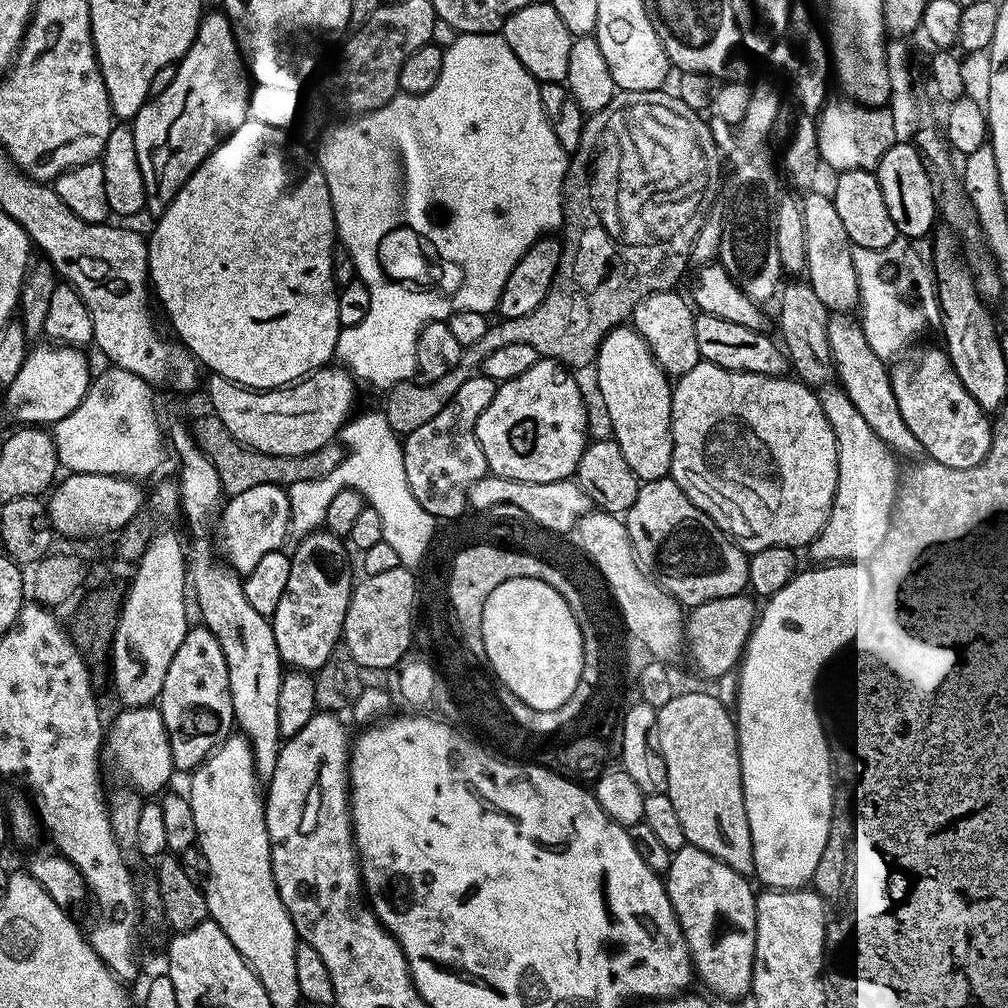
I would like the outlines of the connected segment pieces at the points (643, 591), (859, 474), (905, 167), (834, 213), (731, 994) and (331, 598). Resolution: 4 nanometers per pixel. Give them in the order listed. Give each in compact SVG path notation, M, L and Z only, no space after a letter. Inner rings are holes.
M593 510L588 512L574 529L574 540L581 552L604 576L612 591L612 599L620 609L624 628L636 640L652 651L655 659L672 662L686 648L684 625L686 612L680 601L664 591L659 583L642 567L628 537L628 525L619 515Z
M825 387L819 398L838 446L838 482L826 526L807 545L806 552L816 559L813 561L817 565L864 562L882 546L882 538L886 538L886 530L892 522L892 503L896 500L898 483L897 457L876 437L874 430L866 426L866 418L858 414L843 388Z
M912 142L894 143L886 154L882 154L874 171L882 186L882 198L886 198L886 210L890 210L890 218L894 218L897 233L904 238L926 235L932 223L938 220L938 192L920 149Z
M817 190L807 193L803 197L800 209L802 210L802 226L806 226L806 269L807 283L812 285L814 294L822 298L829 313L851 313L859 305L860 291L858 290L858 274L854 270L852 249L854 245L842 226L842 218L838 210L834 210L831 195L824 196Z
M685 844L682 850L671 853L666 875L668 897L676 911L684 940L688 943L688 954L695 975L704 979L704 984L712 992L732 1000L735 996L747 997L752 991L752 971L756 965L756 898L752 892L749 877L738 874L718 862L706 850L698 850L692 844Z
M317 530L302 537L300 544L290 554L290 572L285 593L278 599L277 608L270 617L278 654L289 669L316 674L333 657L341 643L346 610L350 606L354 587L354 579L352 580L352 572L348 569L348 556L344 553L344 548L346 549L346 544L341 537L327 530Z

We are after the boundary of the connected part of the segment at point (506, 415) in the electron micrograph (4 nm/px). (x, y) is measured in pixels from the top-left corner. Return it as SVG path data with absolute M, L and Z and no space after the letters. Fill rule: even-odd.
M538 358L529 368L517 371L516 376L509 384L501 383L498 391L494 394L494 398L490 402L490 406L486 406L486 410L482 410L482 414L476 423L476 437L482 446L482 454L486 454L486 462L488 463L488 471L491 475L501 476L507 480L517 480L518 482L558 482L559 480L567 480L575 477L576 467L582 458L584 449L590 443L590 435L588 436L588 412L584 408L580 408L580 401L584 396L580 393L580 388L576 384L572 384L572 380L568 376L564 376L565 369L561 367L557 360L547 358Z

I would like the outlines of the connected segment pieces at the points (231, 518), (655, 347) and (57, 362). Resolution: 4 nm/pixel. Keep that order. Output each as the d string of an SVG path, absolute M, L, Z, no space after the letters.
M279 485L255 486L237 496L229 496L219 513L214 533L219 555L237 574L250 573L270 551L283 549L290 521L288 494Z
M676 290L656 291L638 302L630 317L631 325L650 346L660 368L672 378L679 378L692 370L701 360L698 342L695 341L693 305L685 295L682 297L678 293Z
M40 342L29 351L28 357L22 362L22 370L18 370L18 378L7 385L4 396L4 404L8 412L20 426L51 426L66 418L66 414L74 414L82 402L82 398L88 393L88 385L94 379L94 372L88 369L88 360L81 349L71 346L61 346L55 342Z

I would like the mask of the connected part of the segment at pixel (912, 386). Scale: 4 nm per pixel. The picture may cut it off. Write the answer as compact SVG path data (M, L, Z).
M923 344L907 349L890 368L894 398L898 398L898 410L902 410L902 419L906 421L906 426L910 426L910 434L918 438L921 449L942 466L958 470L978 466L986 458L992 441L989 413L984 412L982 406L974 402L974 398L970 398L970 390L962 386L962 378L958 378L947 351L940 346L935 348L932 344Z

